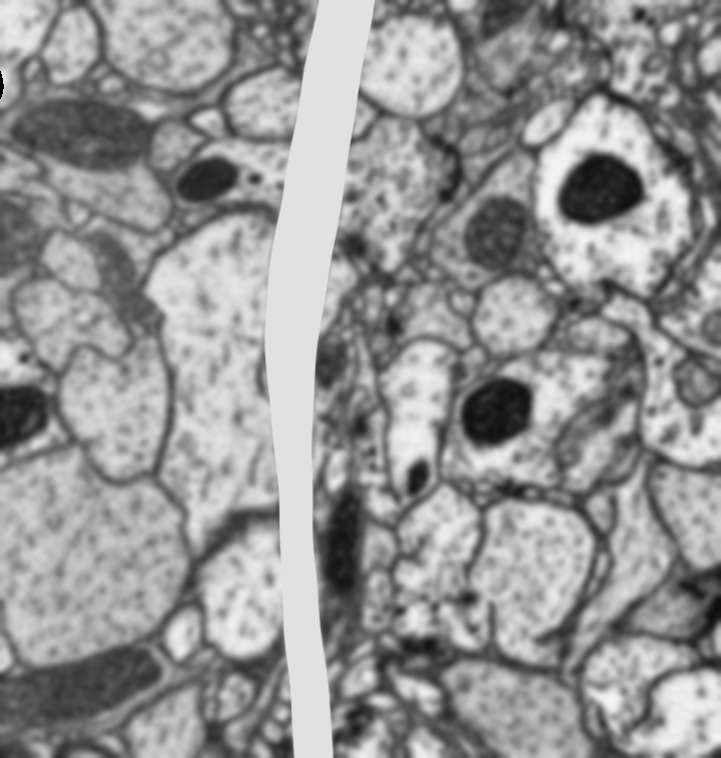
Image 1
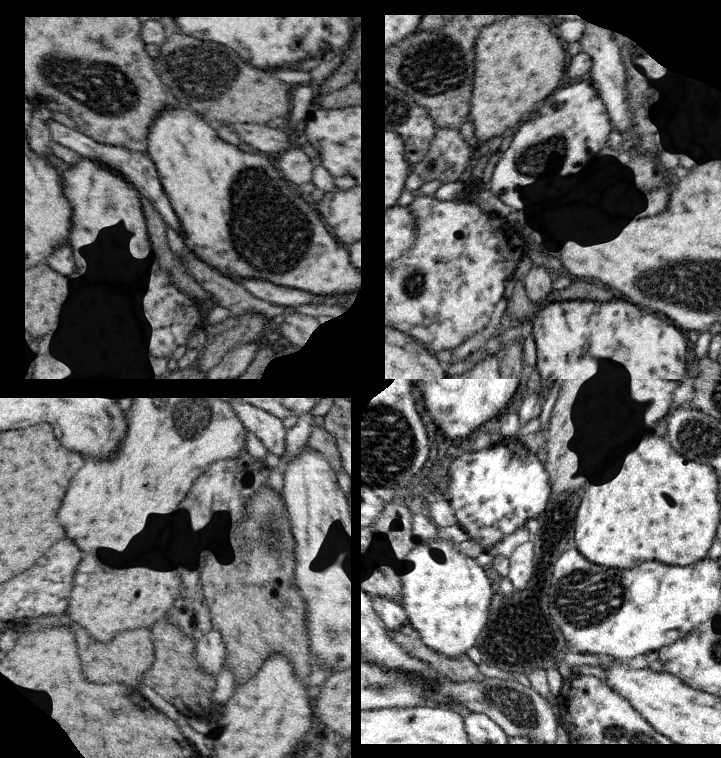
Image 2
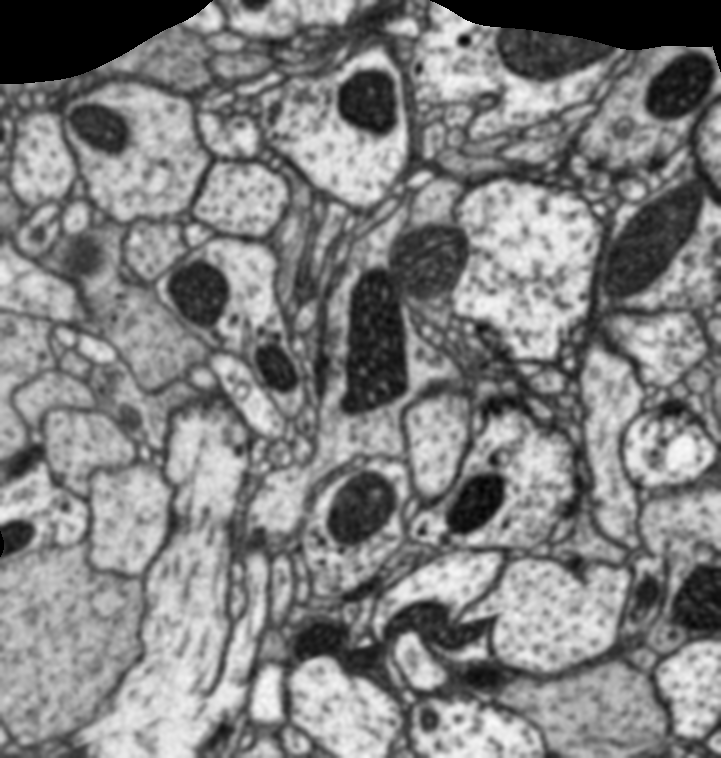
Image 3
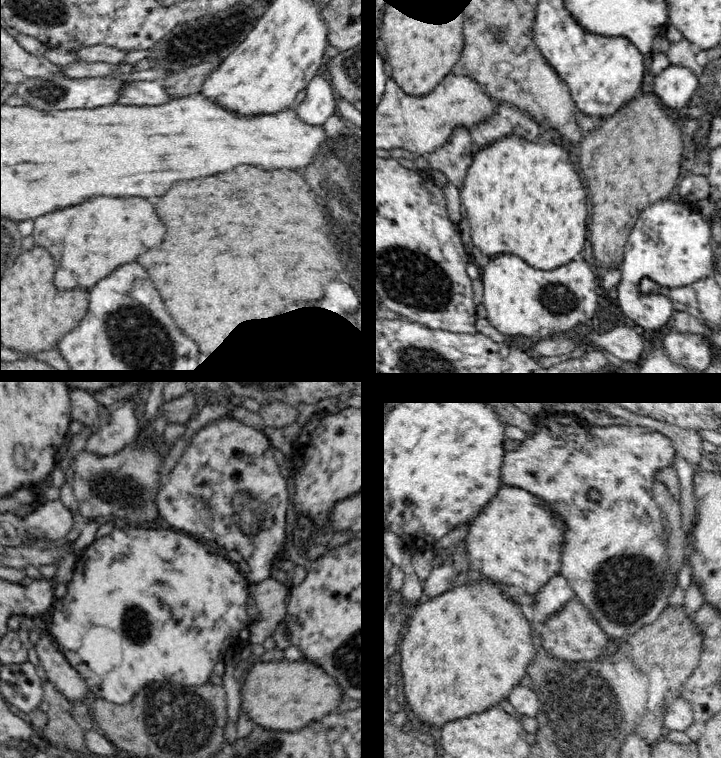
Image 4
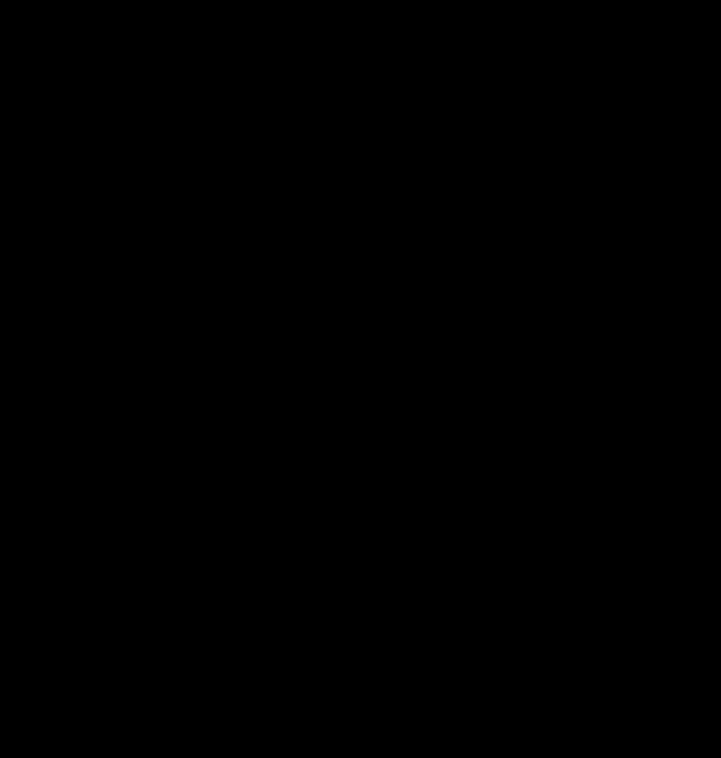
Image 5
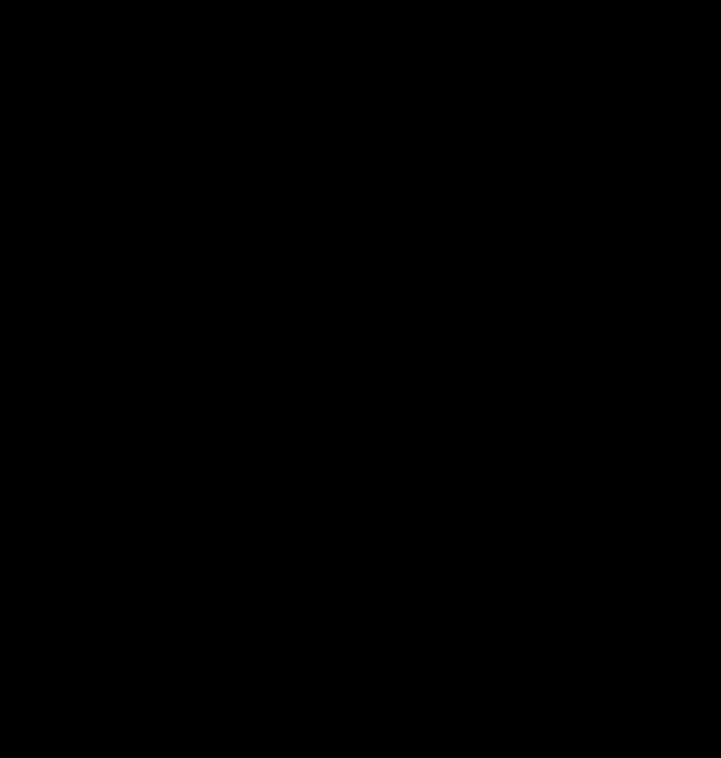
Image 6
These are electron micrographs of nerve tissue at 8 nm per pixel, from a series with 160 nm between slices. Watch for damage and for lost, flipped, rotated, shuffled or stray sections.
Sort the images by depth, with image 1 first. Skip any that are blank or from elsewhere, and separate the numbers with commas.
1, 4, 3, 2

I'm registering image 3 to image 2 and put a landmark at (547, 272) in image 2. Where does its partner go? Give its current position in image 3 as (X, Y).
(569, 379)

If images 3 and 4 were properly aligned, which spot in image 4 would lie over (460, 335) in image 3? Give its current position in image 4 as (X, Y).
(231, 671)

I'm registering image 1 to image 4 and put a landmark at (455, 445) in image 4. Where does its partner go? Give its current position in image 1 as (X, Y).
(435, 89)

